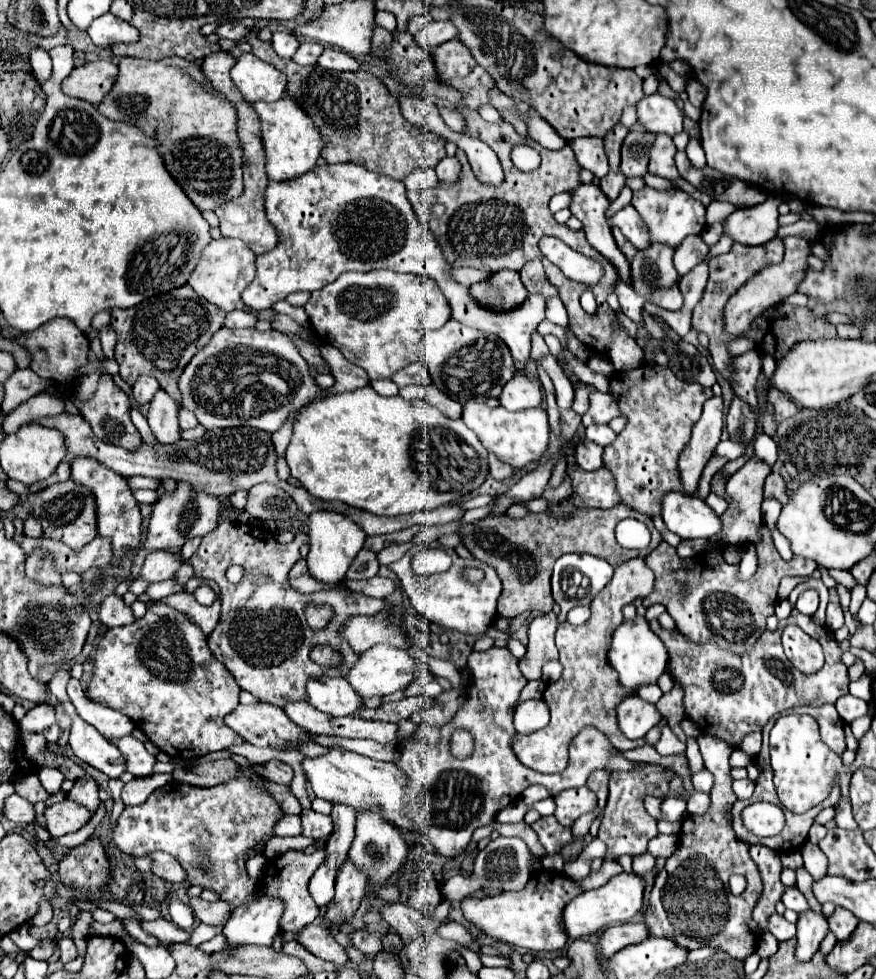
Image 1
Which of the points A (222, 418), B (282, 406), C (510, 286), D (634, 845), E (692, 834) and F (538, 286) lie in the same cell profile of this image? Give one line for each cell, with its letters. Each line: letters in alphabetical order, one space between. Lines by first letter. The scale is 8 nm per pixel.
A B
C
D
E
F

